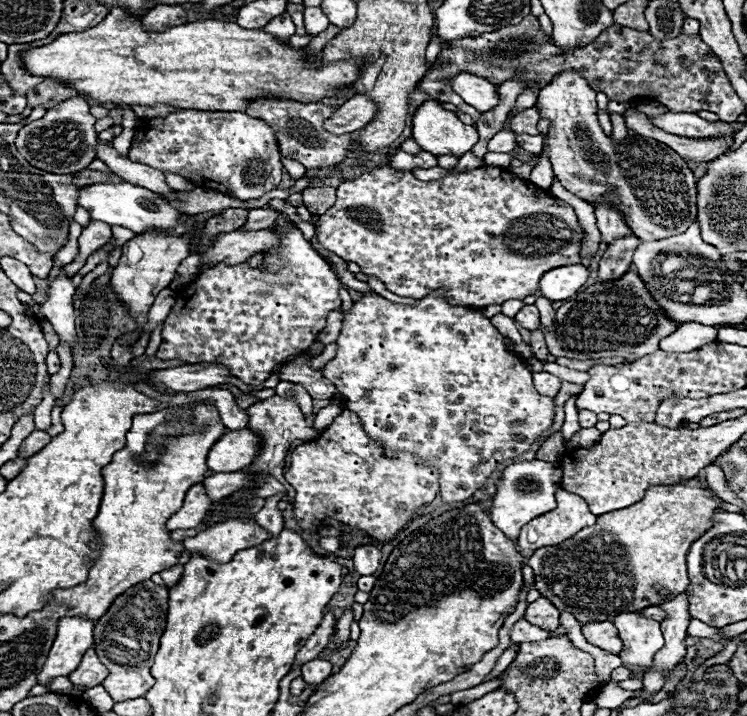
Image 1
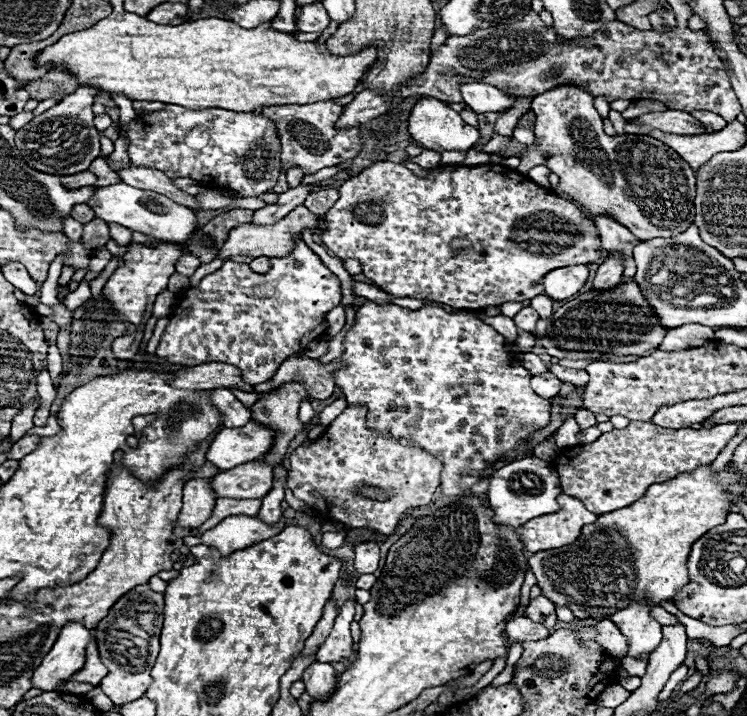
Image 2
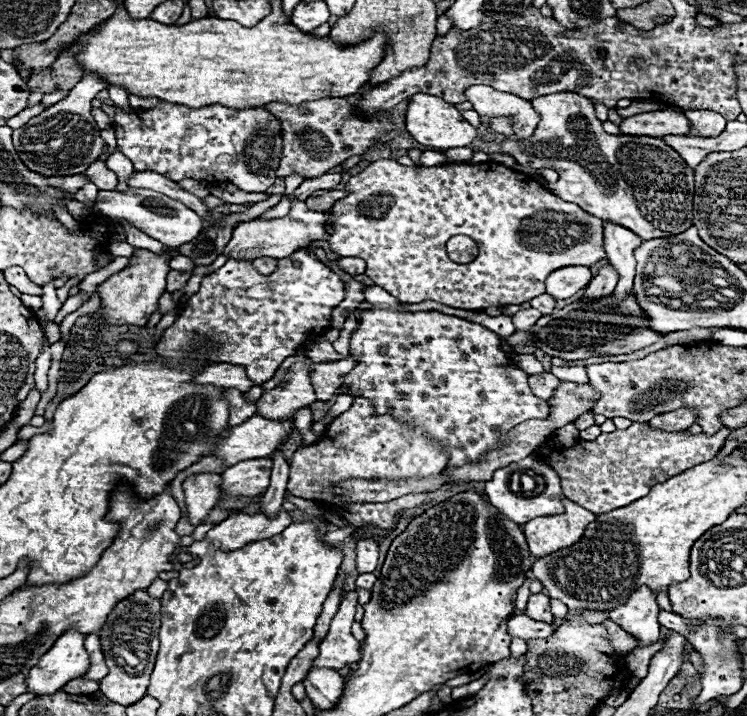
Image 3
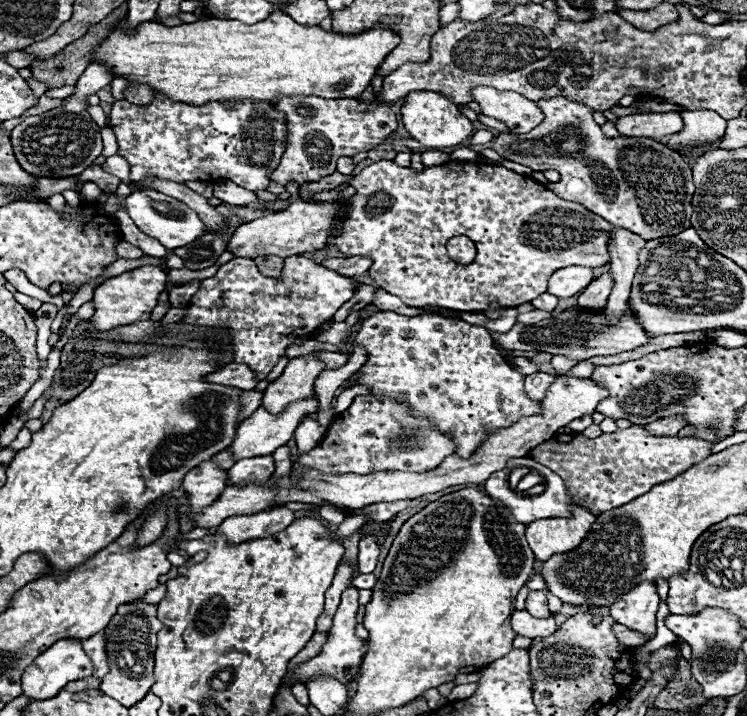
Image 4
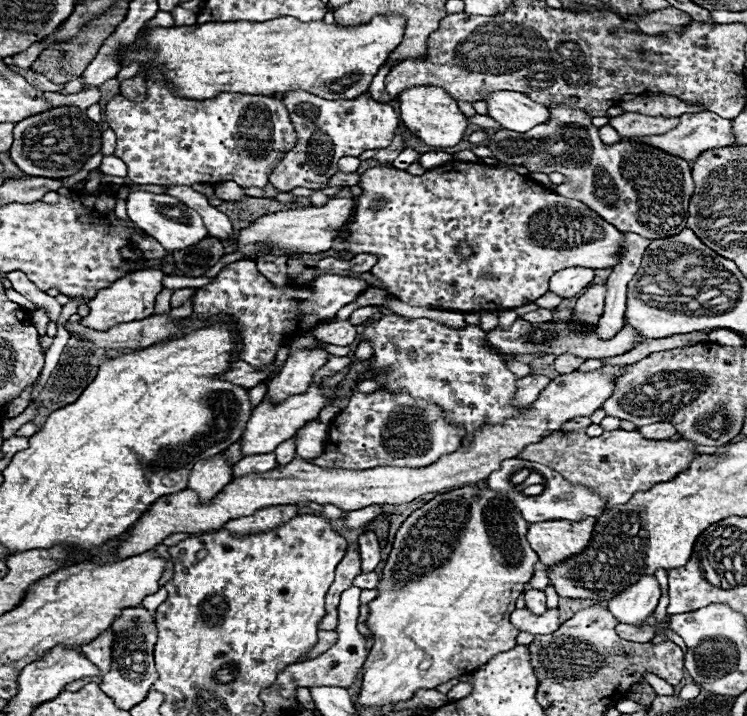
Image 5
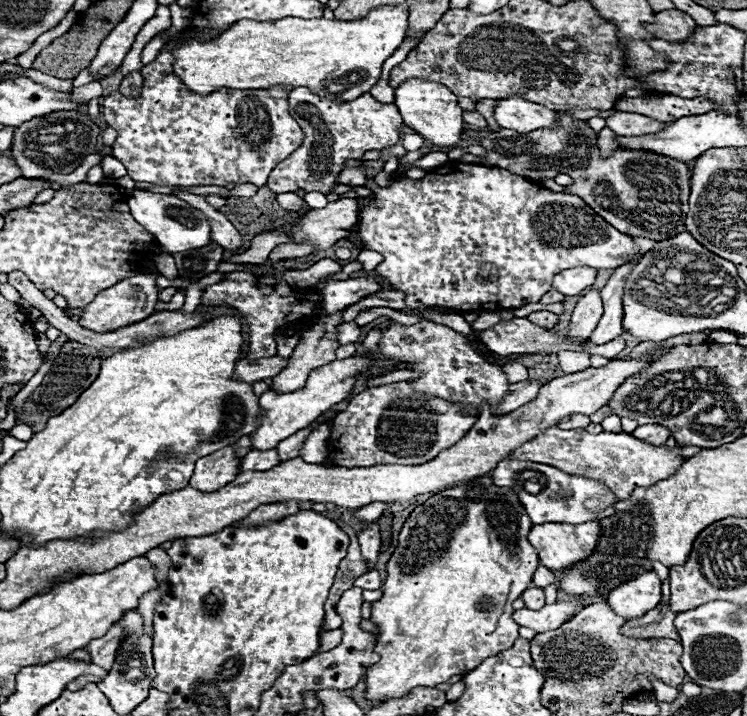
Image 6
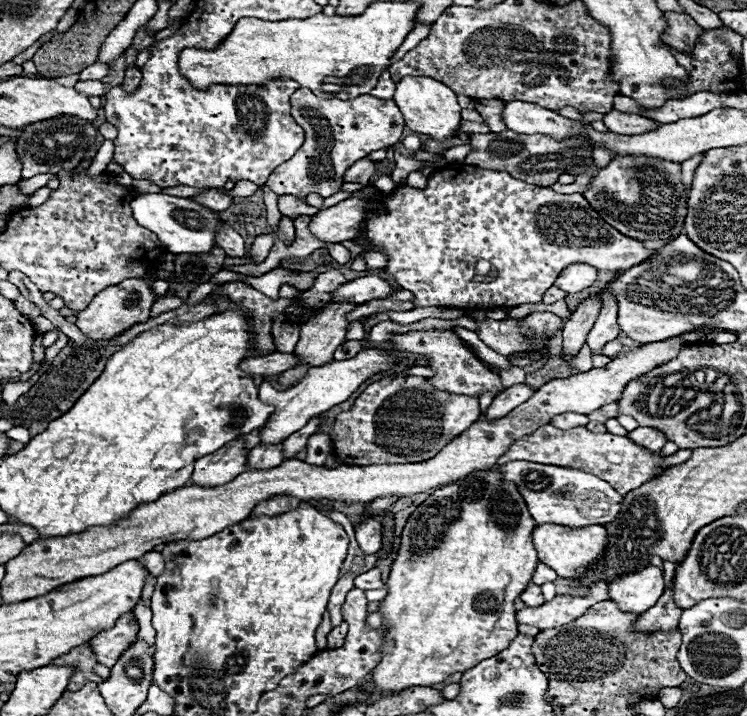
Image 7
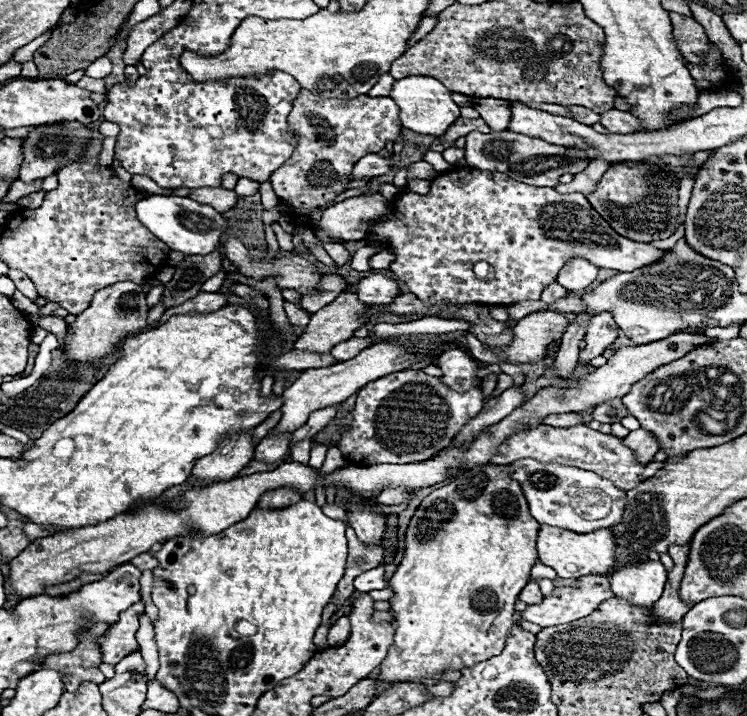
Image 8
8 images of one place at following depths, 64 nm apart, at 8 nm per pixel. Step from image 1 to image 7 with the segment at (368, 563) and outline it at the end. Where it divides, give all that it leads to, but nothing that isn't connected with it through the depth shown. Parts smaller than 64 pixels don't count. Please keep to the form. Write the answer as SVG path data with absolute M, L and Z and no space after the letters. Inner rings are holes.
M362 518L362 522L356 526L356 540L364 554L376 554L380 550L380 534L382 524L378 518Z

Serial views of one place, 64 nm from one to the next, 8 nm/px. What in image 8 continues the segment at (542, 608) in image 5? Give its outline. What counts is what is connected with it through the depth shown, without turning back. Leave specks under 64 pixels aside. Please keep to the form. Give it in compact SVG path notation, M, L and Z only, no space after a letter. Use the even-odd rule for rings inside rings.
M528 582L528 586L520 592L518 596L520 600L524 600L526 604L540 604L542 602L542 592L540 592L540 586L536 582Z

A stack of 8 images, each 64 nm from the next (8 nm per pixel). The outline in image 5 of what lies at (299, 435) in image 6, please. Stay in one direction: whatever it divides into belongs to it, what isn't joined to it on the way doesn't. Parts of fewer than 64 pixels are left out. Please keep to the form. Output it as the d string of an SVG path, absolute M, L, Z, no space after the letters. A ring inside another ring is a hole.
M290 438L288 442L280 444L280 446L274 450L274 454L276 454L278 466L286 466L286 464L288 464L288 462L292 462L292 460L294 460L294 456L296 456L296 440L294 440L294 438Z

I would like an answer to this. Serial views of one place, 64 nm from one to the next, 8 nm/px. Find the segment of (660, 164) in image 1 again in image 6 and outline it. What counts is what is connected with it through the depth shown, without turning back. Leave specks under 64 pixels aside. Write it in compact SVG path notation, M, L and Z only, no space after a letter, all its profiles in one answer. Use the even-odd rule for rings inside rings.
M560 112L556 124L556 128L532 130L528 134L506 136L502 134L502 130L492 132L480 140L480 144L488 150L486 156L464 154L460 162L508 168L518 176L532 174L536 182L540 178L554 178L554 174L560 172L568 174L572 178L572 184L566 188L566 194L580 196L608 224L628 236L664 240L674 238L676 234L686 230L684 218L688 212L690 176L684 162L648 150L628 148L616 148L612 156L604 158L600 156L598 136L586 120L578 120L568 112Z

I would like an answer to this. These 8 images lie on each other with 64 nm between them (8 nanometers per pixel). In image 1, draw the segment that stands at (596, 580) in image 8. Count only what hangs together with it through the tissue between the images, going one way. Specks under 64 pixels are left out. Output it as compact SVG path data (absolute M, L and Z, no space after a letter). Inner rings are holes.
M520 620L514 624L512 632L510 632L510 638L514 644L522 644L522 642L542 642L546 638L550 638L550 632L542 630L542 628L536 628L534 624L526 622L526 620Z

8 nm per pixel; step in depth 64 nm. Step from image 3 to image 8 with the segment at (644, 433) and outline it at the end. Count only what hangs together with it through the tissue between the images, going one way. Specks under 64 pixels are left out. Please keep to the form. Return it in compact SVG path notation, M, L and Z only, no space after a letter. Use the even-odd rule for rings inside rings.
M540 424L536 430L526 430L524 434L512 434L504 446L500 446L500 454L492 458L492 464L512 464L522 458L532 458L538 462L556 462L556 464L566 464L566 466L580 466L584 470L592 470L600 474L602 478L608 478L618 486L620 490L628 492L636 488L642 480L640 474L644 472L646 464L640 464L632 450L624 444L622 438L616 438L612 434L602 434L586 424L578 424L572 428L554 428Z

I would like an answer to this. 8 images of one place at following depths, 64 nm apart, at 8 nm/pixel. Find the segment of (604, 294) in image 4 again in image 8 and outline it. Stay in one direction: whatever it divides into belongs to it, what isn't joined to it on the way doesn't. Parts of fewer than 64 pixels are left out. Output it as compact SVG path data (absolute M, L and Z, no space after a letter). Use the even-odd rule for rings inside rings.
M576 314L576 320L568 324L562 342L560 342L560 350L558 356L554 360L554 366L558 370L558 374L562 378L570 378L570 372L574 370L576 362L578 362L578 354L580 354L580 342L584 340L584 334L588 330L592 314Z

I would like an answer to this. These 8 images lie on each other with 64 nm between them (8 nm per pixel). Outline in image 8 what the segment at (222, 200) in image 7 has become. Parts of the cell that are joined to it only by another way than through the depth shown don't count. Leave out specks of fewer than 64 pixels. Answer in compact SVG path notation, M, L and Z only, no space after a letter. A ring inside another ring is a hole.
M198 188L198 190L190 192L190 198L198 200L202 204L208 204L220 212L230 210L238 200L234 190L224 190L224 188Z

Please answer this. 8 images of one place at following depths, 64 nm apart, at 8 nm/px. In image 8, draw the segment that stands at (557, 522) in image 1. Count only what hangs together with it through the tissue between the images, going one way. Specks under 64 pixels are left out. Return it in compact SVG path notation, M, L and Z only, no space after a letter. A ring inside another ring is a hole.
M542 524L538 530L538 558L542 564L556 570L560 578L580 578L586 574L608 574L612 570L612 554L614 554L614 538L608 528L594 530L588 534L578 534L570 530L562 530L556 526Z

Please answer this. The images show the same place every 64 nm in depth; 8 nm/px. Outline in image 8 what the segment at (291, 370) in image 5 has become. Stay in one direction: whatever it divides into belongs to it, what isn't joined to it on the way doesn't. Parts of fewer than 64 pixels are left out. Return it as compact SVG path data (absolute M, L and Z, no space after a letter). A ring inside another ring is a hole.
M348 290L342 292L334 302L312 314L294 348L314 354L330 354L336 344L350 340L354 330L368 322L368 318L360 318L360 310L366 308L368 306L362 304L356 294L348 294Z

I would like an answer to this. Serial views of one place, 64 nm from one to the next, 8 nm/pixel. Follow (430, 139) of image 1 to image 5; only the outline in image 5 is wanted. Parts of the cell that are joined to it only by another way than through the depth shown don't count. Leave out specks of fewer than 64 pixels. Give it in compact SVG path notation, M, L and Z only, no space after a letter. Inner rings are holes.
M416 86L408 88L398 96L400 102L400 118L404 126L424 144L432 148L450 148L462 142L466 128L468 128L468 118L458 110L456 102L452 100L450 94L440 90L438 86Z

